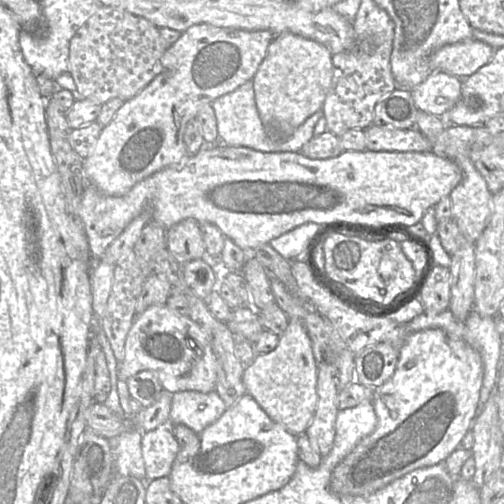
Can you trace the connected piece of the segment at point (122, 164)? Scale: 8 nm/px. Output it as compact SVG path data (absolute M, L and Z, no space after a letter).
M196 24L182 32L180 38L163 54L161 59L162 71L135 97L126 101L117 111L113 120L107 126L102 128L93 152L87 159L84 160L84 175L87 182L94 185L106 195L123 196L127 194L138 182L166 167L179 164L181 161L183 161L189 156L183 141L184 131L187 123L198 115L198 112L204 105L213 103L219 97L233 92L246 82L253 80L259 66L266 56L268 47L274 38L275 35L267 30L248 31L235 28L215 27L210 24Z

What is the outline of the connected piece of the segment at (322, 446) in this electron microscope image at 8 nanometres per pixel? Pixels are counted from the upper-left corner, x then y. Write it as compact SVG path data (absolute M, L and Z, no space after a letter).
M319 365L317 367L317 395L318 402L315 414L305 430L312 449L325 458L331 451L338 414L335 367Z

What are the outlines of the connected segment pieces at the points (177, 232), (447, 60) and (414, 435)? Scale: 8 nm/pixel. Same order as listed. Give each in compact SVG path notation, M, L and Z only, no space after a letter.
M193 219L183 220L167 231L167 250L181 265L206 256L201 226Z
M474 38L445 45L429 58L431 71L441 71L460 79L467 78L489 63L495 49Z
M441 329L412 333L400 350L392 377L373 389L372 402L377 417L375 430L335 467L329 483L330 491L338 496L367 496L413 470L443 463L472 427L482 383L482 360L466 342L450 338Z

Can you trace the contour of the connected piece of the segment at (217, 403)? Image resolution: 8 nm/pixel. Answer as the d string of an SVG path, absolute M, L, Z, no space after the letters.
M216 390L208 393L180 391L172 395L169 422L173 426L184 424L199 434L217 421L226 409Z

